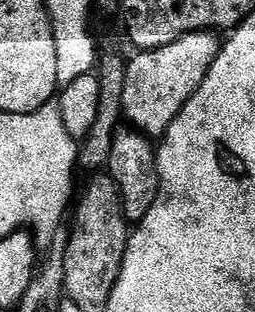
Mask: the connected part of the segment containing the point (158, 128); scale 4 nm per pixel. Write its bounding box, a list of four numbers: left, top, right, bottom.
[122,30,222,140]

